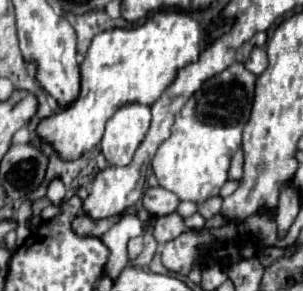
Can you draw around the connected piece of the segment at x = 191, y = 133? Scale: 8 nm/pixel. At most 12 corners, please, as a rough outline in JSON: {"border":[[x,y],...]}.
{"border":[[234,62],[176,116],[152,158],[180,200],[218,196],[256,76]]}

